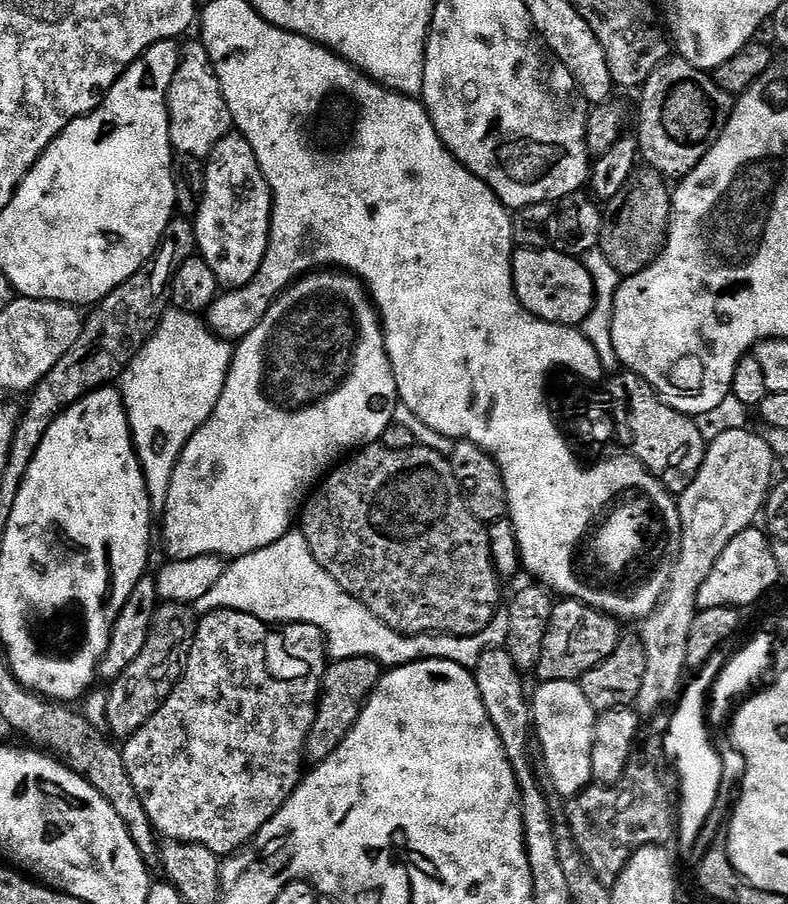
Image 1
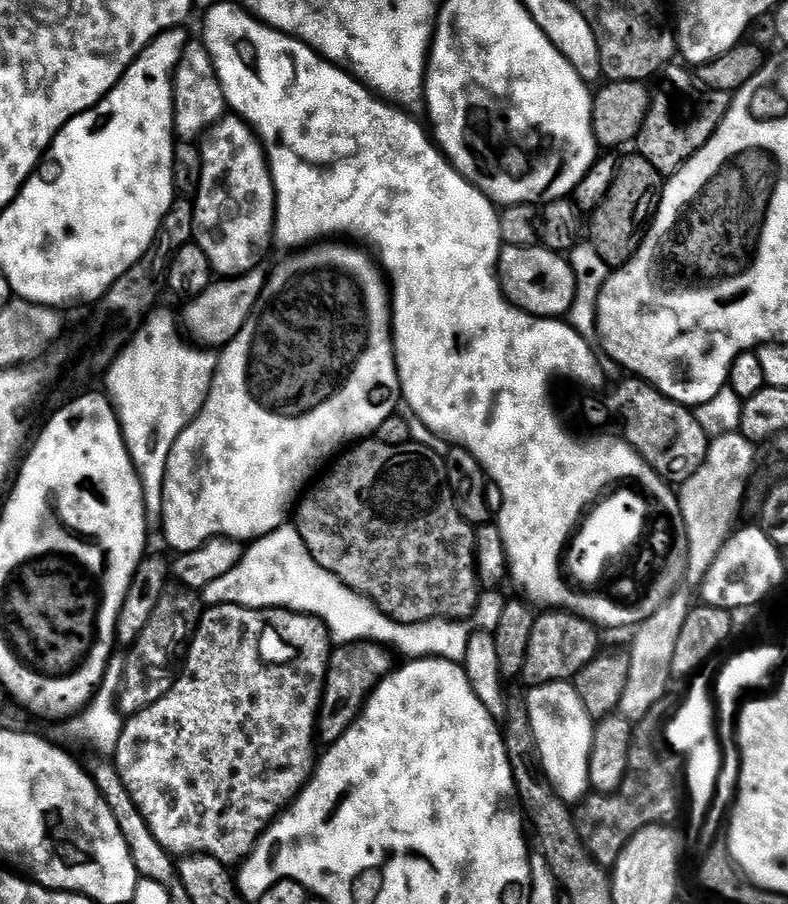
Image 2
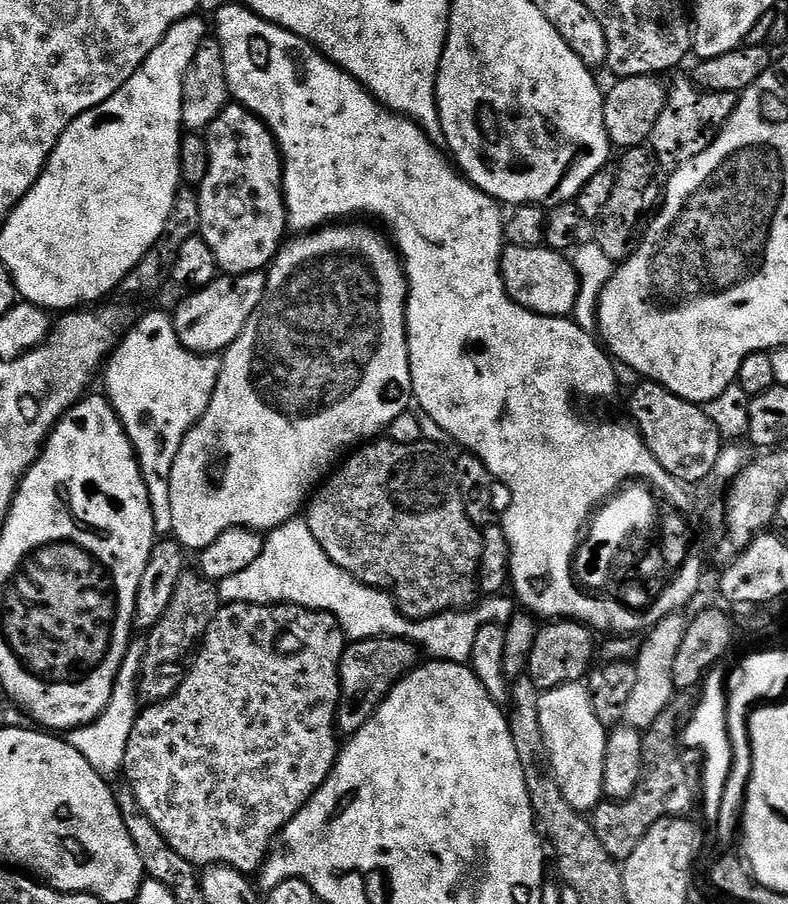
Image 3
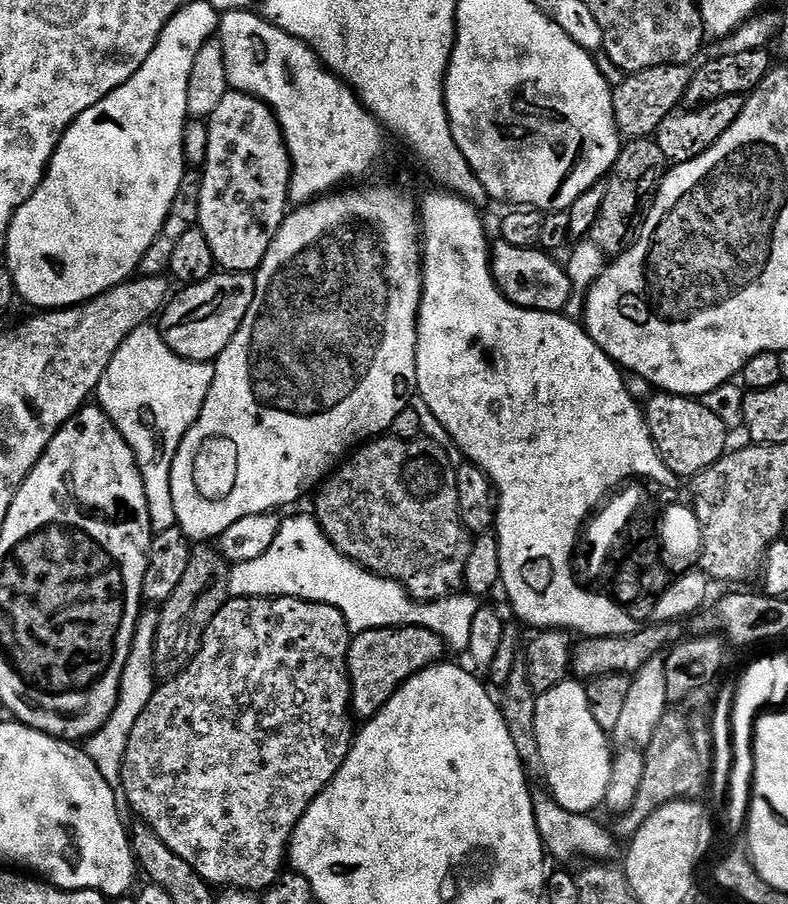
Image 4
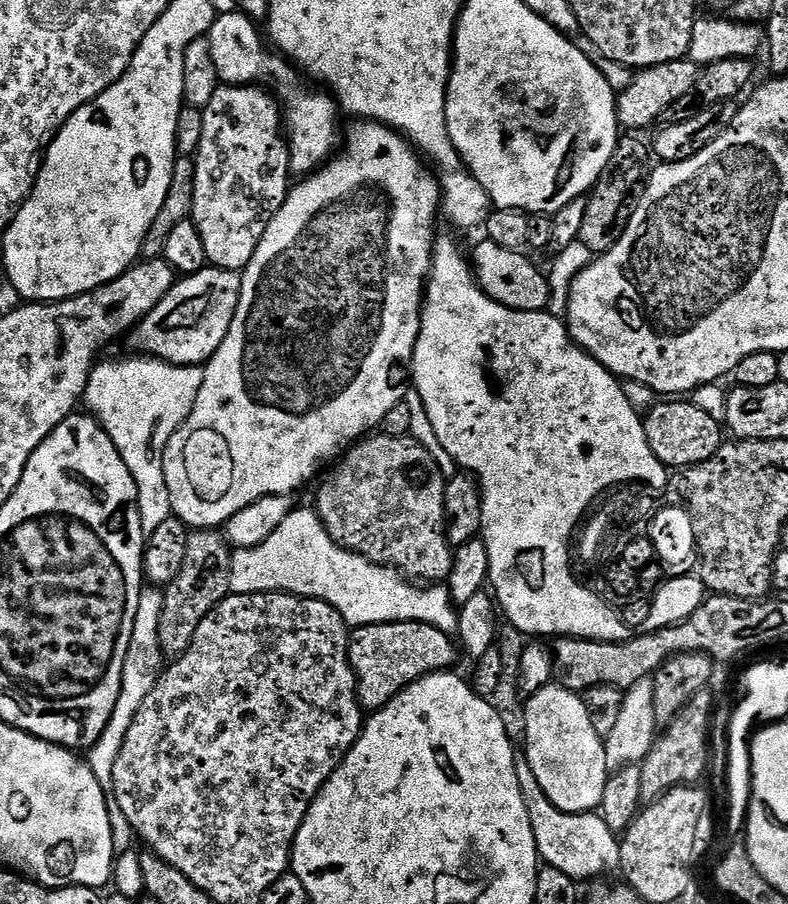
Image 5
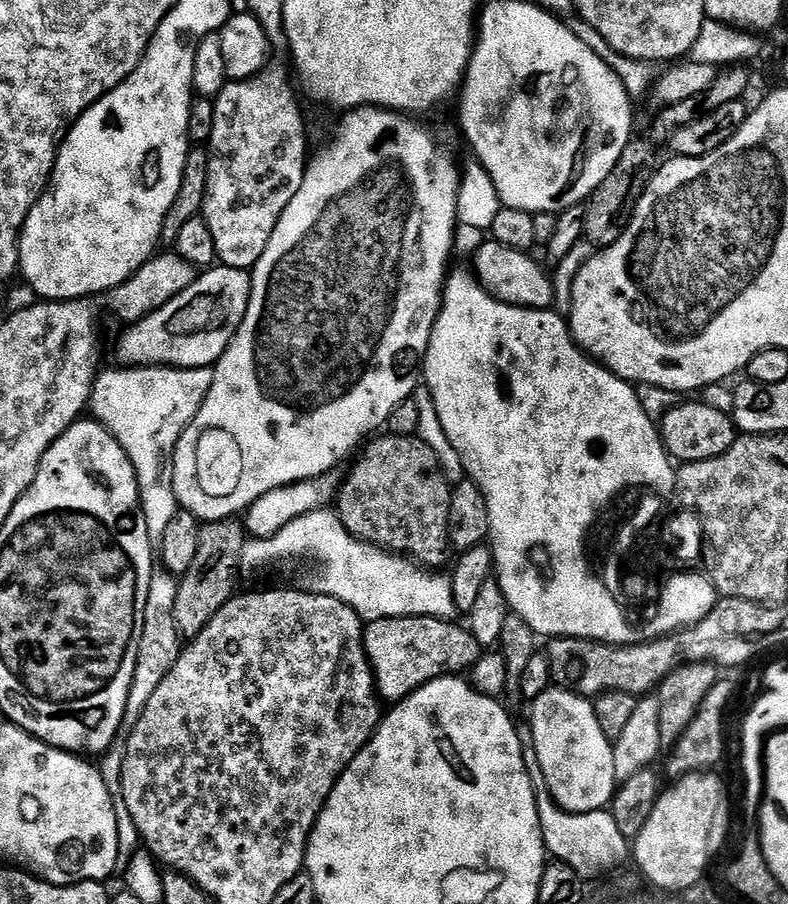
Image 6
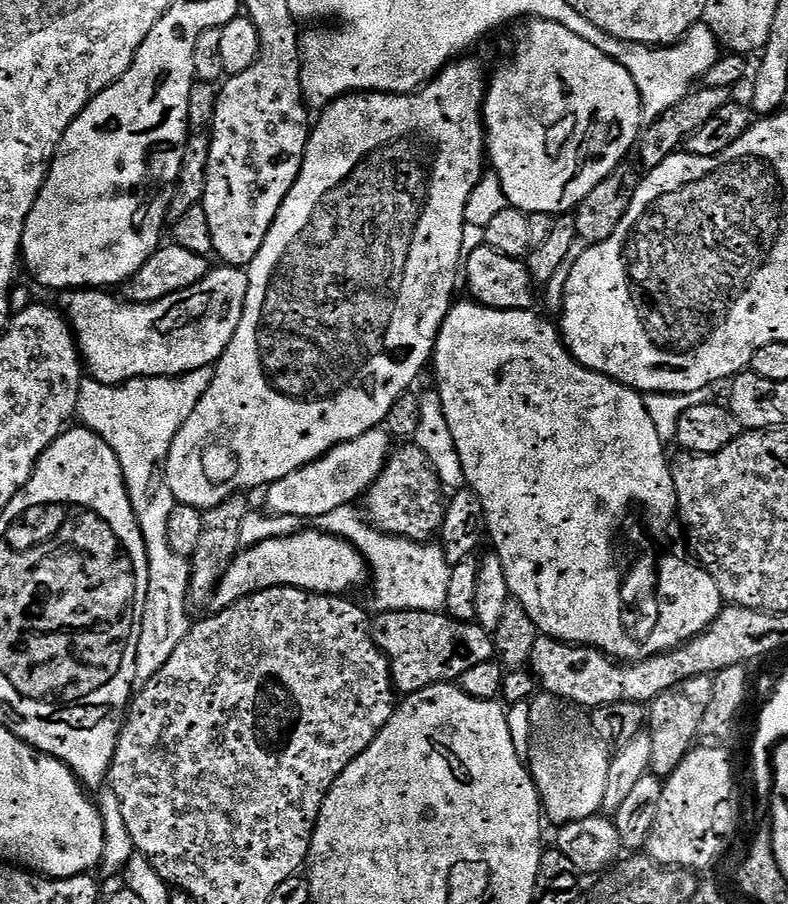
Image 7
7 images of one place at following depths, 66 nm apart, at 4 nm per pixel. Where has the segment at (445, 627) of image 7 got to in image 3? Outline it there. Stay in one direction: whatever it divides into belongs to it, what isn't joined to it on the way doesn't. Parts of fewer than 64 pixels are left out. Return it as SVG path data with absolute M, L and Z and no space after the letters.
M372 636L369 640L354 640L345 647L340 659L340 705L336 707L336 727L345 737L351 738L384 701L388 691L417 667L417 645L402 636Z

